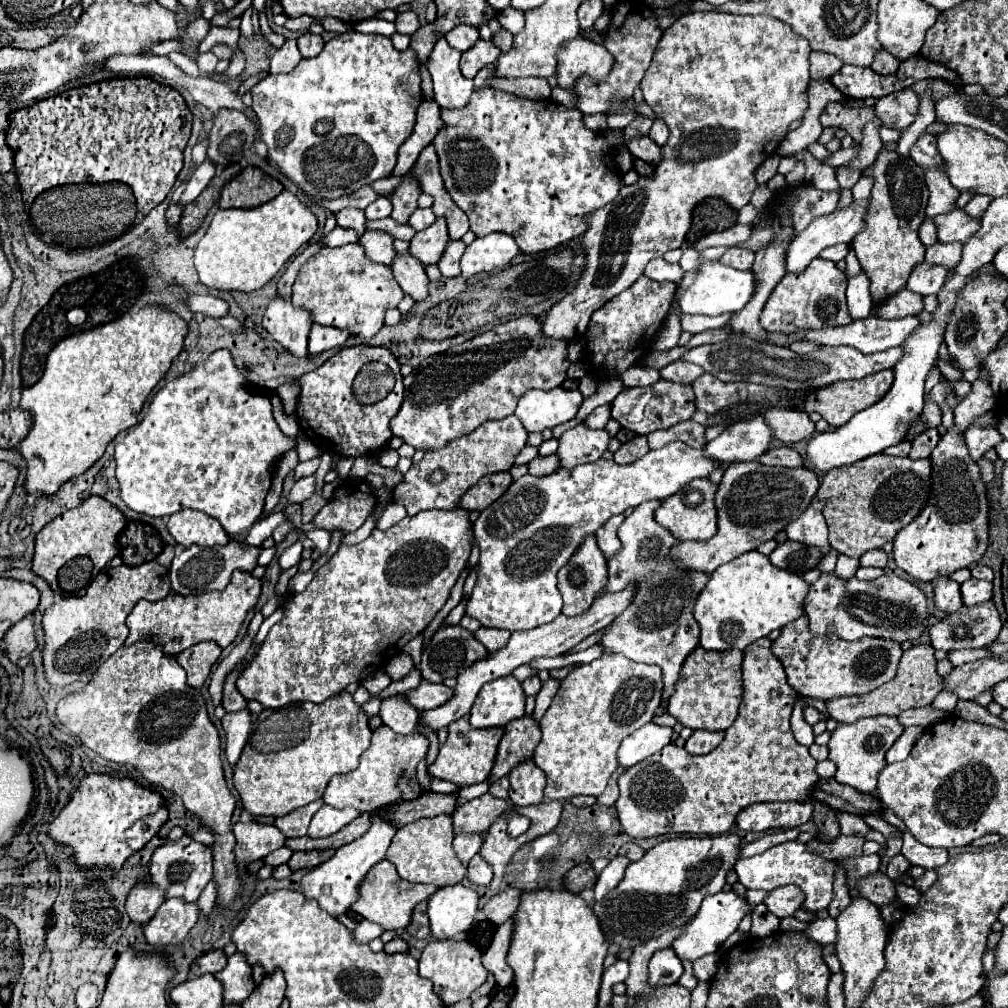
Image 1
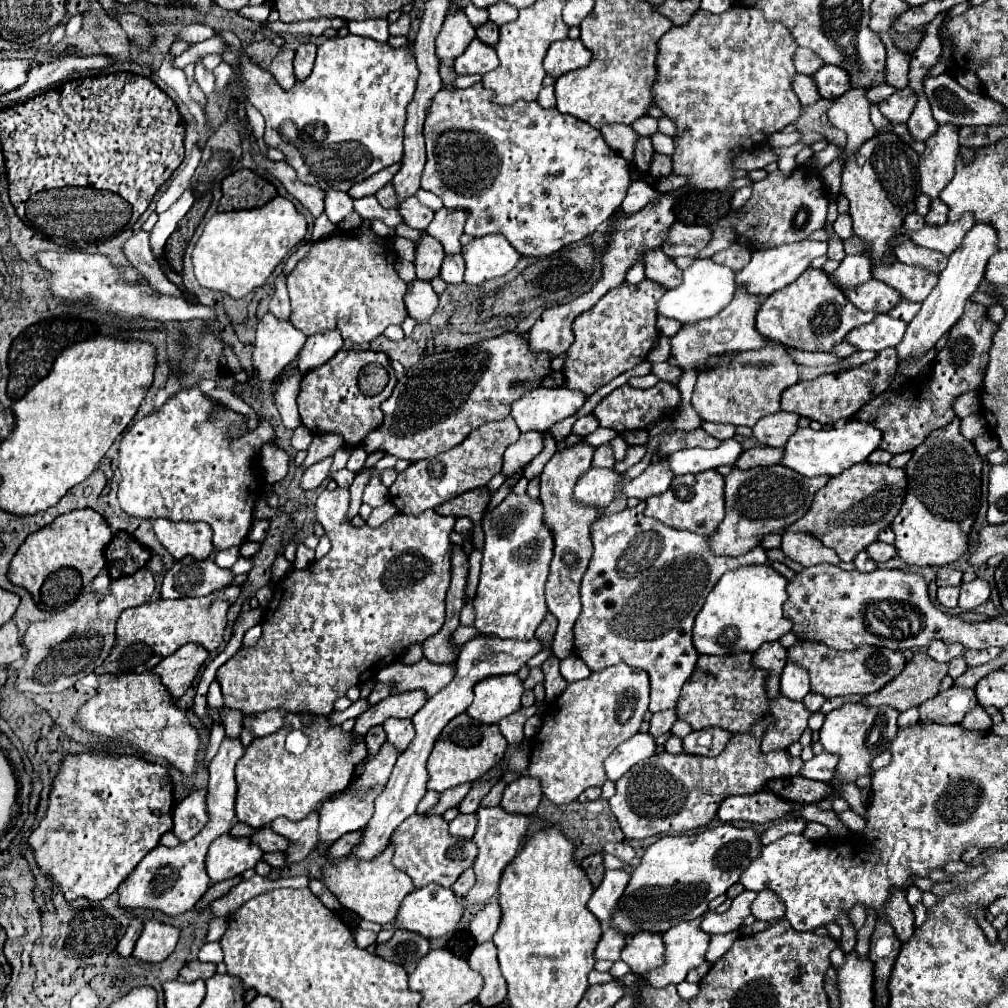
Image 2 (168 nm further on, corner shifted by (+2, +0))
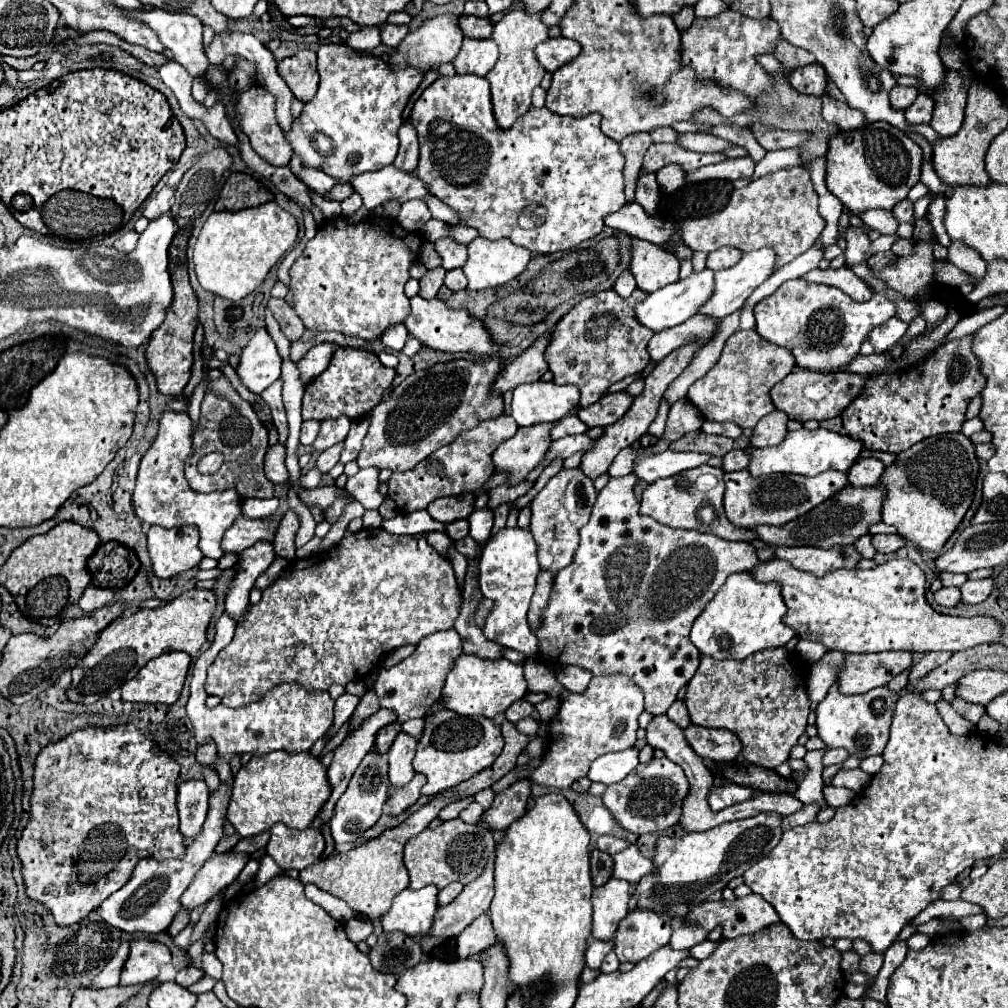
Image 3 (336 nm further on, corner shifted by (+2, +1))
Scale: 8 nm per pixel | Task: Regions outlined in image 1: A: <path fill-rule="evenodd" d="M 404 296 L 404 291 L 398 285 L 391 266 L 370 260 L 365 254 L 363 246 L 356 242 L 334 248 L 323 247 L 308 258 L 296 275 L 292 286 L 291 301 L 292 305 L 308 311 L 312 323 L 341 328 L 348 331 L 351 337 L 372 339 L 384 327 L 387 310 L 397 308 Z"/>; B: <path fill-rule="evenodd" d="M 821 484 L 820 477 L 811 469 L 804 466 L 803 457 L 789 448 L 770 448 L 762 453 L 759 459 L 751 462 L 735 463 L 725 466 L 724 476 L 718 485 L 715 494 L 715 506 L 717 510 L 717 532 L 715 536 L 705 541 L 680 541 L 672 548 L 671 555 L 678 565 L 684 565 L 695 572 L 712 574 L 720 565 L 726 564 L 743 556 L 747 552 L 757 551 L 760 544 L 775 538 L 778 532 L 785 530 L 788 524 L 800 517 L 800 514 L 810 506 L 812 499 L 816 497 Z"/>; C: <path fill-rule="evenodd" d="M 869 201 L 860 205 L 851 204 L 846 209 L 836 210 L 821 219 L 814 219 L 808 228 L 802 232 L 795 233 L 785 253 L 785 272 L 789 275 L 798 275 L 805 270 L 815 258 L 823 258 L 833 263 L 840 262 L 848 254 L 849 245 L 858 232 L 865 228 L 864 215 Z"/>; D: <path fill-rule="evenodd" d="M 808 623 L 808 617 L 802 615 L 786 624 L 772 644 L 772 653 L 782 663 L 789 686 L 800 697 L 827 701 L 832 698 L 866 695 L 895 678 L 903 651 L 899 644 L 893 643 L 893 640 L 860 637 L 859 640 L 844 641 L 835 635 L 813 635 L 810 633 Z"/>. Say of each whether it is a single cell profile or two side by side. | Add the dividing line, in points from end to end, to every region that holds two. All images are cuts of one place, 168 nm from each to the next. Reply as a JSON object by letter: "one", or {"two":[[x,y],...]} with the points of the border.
{"A":"one","B":{"two":[[759,459],[761,463],[766,465],[803,466]]},"C":{"two":[[848,245],[840,243],[829,246],[819,257]]},"D":"one"}

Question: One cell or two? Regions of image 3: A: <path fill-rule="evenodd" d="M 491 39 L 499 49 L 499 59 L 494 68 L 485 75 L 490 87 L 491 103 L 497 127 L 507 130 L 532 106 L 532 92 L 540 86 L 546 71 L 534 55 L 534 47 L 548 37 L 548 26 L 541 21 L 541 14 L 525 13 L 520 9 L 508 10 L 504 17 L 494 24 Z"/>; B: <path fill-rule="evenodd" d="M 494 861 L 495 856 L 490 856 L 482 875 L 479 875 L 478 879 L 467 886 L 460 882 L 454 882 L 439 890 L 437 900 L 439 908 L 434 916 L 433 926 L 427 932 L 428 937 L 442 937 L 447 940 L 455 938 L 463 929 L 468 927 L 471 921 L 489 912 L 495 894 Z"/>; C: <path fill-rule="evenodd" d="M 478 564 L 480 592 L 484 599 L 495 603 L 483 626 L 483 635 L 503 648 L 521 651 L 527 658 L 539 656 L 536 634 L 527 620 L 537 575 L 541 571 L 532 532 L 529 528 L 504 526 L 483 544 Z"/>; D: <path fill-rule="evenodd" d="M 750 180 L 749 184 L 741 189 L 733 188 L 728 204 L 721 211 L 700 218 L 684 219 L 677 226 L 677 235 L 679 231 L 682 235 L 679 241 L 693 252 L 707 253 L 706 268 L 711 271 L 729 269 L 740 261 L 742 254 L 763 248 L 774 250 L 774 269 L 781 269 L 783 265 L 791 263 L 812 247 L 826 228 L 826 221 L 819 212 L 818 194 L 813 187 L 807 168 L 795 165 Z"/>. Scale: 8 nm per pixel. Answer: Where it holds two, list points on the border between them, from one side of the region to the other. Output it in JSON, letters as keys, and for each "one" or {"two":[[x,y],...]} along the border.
{"A":"one","B":{"two":[[465,886],[448,904],[439,906]]},"C":"one","D":{"two":[[707,253],[725,245],[734,246],[742,253]]}}

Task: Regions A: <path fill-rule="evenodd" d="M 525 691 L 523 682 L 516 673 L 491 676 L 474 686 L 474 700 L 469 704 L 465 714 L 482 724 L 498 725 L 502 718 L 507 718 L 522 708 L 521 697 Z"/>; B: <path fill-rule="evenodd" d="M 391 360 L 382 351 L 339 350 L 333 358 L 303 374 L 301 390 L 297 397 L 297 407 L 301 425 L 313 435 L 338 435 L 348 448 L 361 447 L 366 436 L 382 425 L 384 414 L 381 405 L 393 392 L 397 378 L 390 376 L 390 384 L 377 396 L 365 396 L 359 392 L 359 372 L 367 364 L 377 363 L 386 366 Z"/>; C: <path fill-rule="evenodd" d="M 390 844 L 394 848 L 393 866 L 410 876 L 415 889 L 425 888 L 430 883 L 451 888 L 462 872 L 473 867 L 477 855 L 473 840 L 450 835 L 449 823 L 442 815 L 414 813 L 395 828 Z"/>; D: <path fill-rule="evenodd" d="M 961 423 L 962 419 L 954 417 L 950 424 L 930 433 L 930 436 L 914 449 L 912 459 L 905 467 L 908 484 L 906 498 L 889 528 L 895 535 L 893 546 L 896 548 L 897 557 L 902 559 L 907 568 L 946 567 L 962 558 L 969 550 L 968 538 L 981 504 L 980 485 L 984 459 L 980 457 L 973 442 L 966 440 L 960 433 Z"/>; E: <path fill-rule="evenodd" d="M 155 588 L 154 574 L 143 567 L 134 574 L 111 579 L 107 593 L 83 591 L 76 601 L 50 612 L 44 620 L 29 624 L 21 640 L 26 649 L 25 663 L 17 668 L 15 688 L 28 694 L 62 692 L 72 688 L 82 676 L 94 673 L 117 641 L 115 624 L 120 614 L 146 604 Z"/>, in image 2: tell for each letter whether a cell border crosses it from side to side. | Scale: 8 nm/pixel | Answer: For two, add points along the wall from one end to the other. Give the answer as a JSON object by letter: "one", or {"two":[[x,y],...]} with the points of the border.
{"A":"one","B":"one","C":"one","D":"one","E":"one"}

